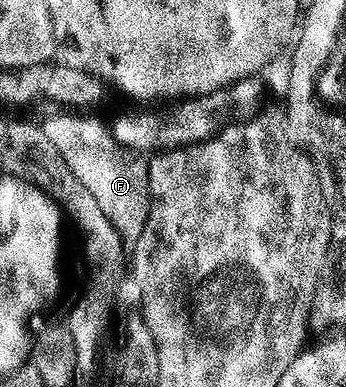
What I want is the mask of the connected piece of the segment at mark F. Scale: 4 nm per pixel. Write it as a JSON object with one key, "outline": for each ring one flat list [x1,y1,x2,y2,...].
{"outline":[[57,112,54,118,40,123,47,132,47,140,55,144,55,152,67,160,67,168,75,172,75,180,95,196,103,216,107,216,122,243,132,244,143,232,143,224,149,211,149,164,142,155,120,146,105,129,100,130,93,122,76,118,73,112]]}

